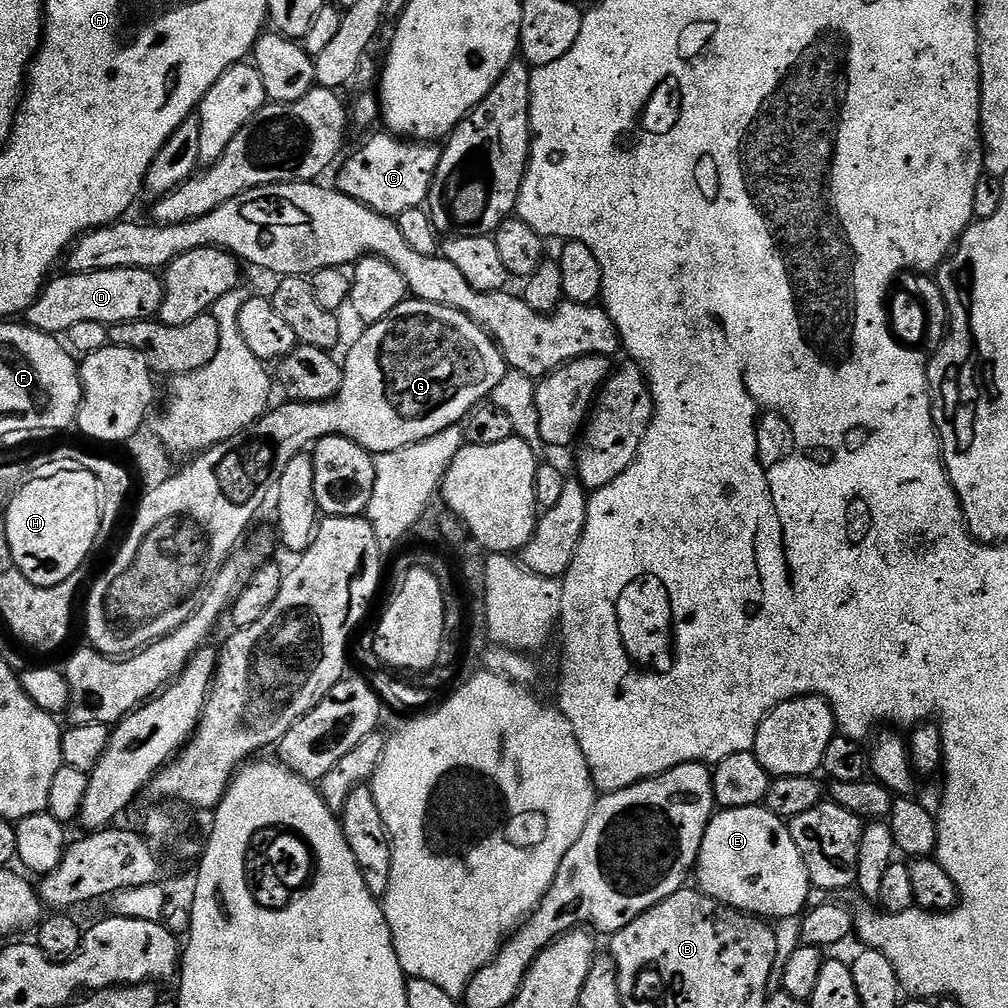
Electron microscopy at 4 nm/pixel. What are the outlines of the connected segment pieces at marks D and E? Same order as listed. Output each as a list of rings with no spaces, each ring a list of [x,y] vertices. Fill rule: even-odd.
[[[119,268],[97,272],[63,274],[45,283],[40,297],[26,313],[30,328],[49,334],[66,334],[78,322],[102,322],[109,326],[131,320],[150,320],[159,313],[164,285],[156,272],[141,268]]]
[[[763,806],[729,808],[717,811],[713,815],[702,838],[694,869],[694,880],[697,880],[695,883],[699,891],[712,900],[729,904],[731,908],[746,912],[749,916],[767,918],[772,922],[799,917],[809,907],[808,896],[813,890],[806,862],[790,834],[787,823]]]

